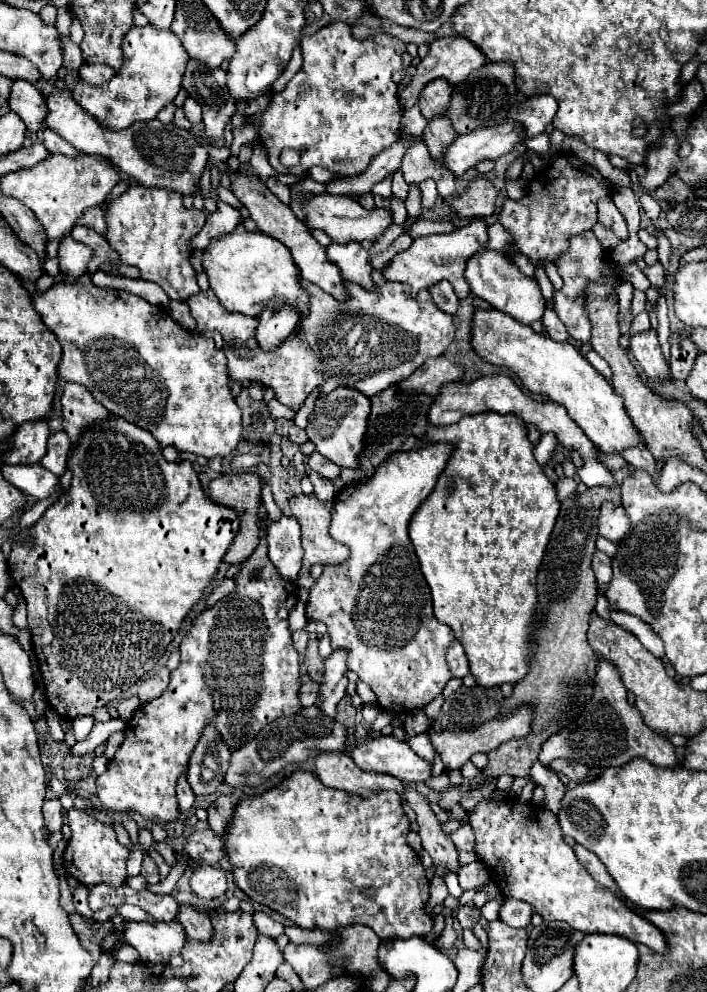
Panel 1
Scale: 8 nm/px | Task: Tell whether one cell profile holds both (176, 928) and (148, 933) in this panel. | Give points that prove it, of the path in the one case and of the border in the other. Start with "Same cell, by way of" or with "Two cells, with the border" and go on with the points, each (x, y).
Same cell, by way of (162, 934)

